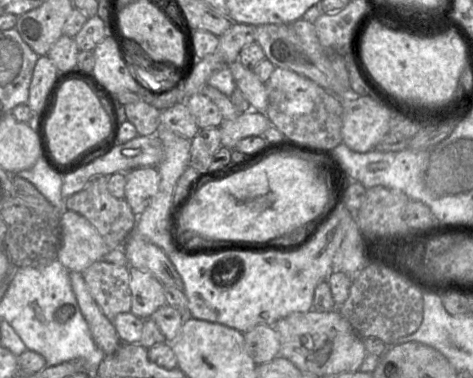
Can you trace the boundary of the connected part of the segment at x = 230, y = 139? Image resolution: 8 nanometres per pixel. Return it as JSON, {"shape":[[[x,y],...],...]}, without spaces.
{"shape":[[[250,110],[232,120],[224,120],[220,128],[221,146],[234,150],[237,143],[249,136],[263,136],[272,126],[265,113]]]}

